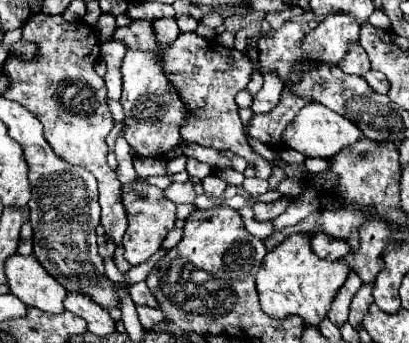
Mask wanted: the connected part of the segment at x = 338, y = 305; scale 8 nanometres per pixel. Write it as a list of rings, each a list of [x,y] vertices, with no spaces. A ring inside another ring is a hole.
[[[349,271],[349,277],[347,277],[347,283],[339,289],[339,295],[333,299],[333,303],[331,303],[331,311],[327,313],[327,317],[331,319],[331,323],[335,325],[335,327],[341,327],[345,321],[347,321],[347,317],[349,317],[349,303],[351,303],[351,299],[353,299],[353,295],[359,291],[359,287],[361,287],[361,279],[359,279],[359,275],[355,273],[355,271]]]

